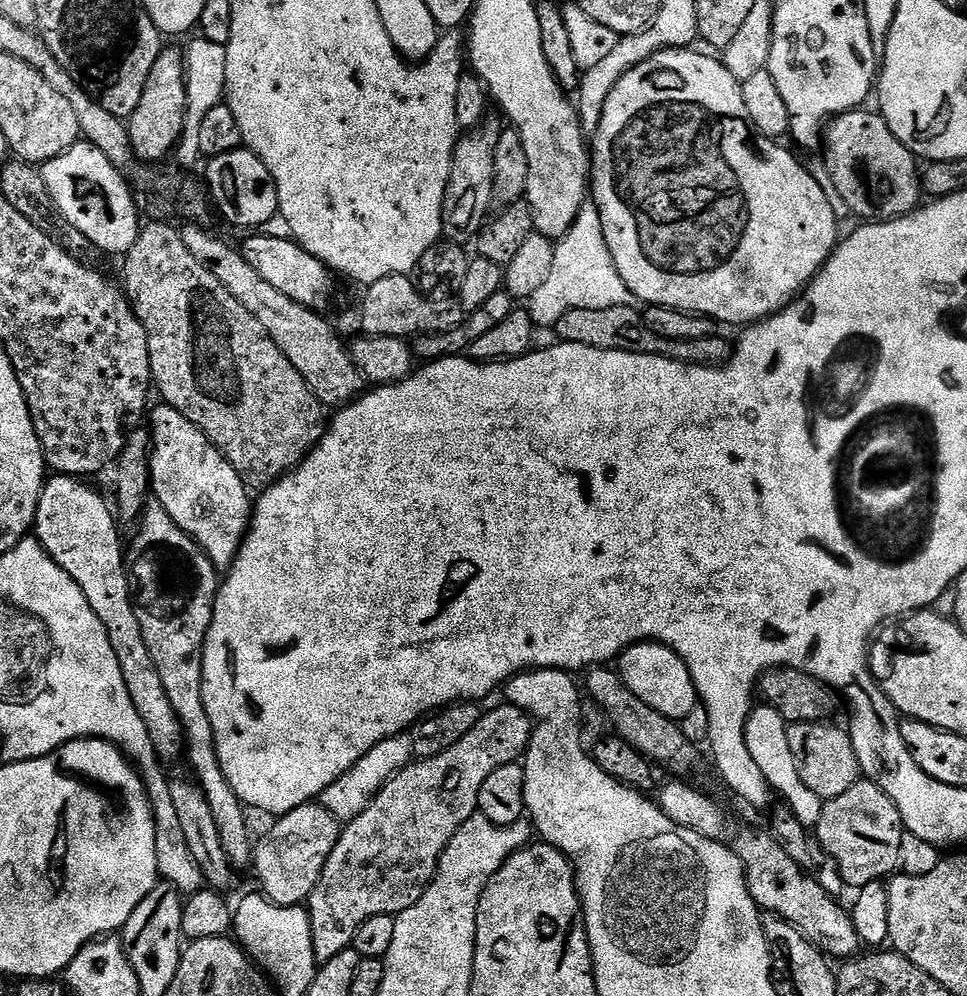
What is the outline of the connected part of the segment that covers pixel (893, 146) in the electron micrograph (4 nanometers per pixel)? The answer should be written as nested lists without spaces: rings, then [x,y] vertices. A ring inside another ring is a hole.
[[[853,110],[841,116],[833,116],[822,133],[822,159],[830,174],[830,182],[834,182],[838,194],[842,194],[842,202],[850,206],[852,216],[861,216],[861,221],[883,222],[909,216],[922,204],[922,168],[918,157],[906,145],[898,142],[879,111],[864,111]]]

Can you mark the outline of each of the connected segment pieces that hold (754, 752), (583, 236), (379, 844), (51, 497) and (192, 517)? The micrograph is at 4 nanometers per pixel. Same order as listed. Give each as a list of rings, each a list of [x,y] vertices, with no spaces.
[[[757,705],[749,713],[744,727],[744,737],[747,750],[750,751],[750,758],[754,759],[756,768],[761,770],[773,793],[782,796],[781,801],[805,827],[814,828],[821,817],[823,801],[818,798],[814,790],[807,789],[798,775],[798,768],[790,751],[787,724],[782,716],[768,705]]]
[[[585,202],[574,218],[574,226],[565,236],[555,241],[554,262],[546,283],[526,301],[526,311],[537,329],[555,329],[558,318],[570,310],[606,310],[610,306],[636,308],[636,295],[622,282],[614,258],[610,258],[610,246],[606,246],[606,234],[602,234],[602,218],[595,204]]]
[[[507,702],[501,708],[492,708],[481,715],[478,726],[470,730],[454,746],[442,750],[434,758],[425,760],[413,759],[401,772],[358,814],[358,818],[347,821],[341,827],[340,837],[330,850],[330,858],[326,858],[326,866],[318,878],[318,886],[310,893],[306,901],[310,930],[314,942],[314,954],[317,961],[323,962],[334,958],[334,954],[342,954],[352,946],[354,934],[358,934],[358,926],[375,916],[396,916],[404,912],[422,894],[432,882],[436,868],[440,865],[440,856],[446,846],[458,834],[458,830],[468,819],[477,815],[478,790],[482,790],[482,782],[498,770],[498,766],[517,763],[528,751],[528,739],[532,737],[533,721],[527,720],[525,709],[515,708]]]
[[[49,475],[38,498],[34,535],[46,554],[50,554],[50,558],[54,558],[54,562],[78,582],[82,594],[86,594],[86,602],[90,602],[91,609],[98,614],[98,622],[106,626],[106,638],[110,638],[110,646],[114,646],[114,658],[118,658],[122,682],[126,682],[130,702],[134,702],[134,710],[138,710],[142,717],[146,734],[150,734],[150,742],[154,742],[156,759],[171,766],[179,756],[181,759],[185,755],[184,728],[178,714],[174,714],[174,706],[170,706],[170,697],[166,695],[166,686],[162,686],[158,666],[154,666],[146,638],[142,638],[142,626],[138,626],[134,588],[122,544],[120,548],[117,517],[109,501],[107,504],[88,484],[91,483],[75,476]]]
[[[163,402],[151,409],[150,427],[150,492],[155,503],[160,504],[178,522],[178,526],[210,558],[218,570],[227,570],[236,561],[238,550],[252,518],[253,501],[248,501],[250,489],[242,482],[238,470],[194,426],[194,422],[178,414],[176,408]]]

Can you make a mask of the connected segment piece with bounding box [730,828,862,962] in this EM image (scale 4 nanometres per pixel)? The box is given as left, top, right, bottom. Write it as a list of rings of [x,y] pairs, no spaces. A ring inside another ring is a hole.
[[[744,828],[737,834],[736,841],[734,840],[735,836],[730,847],[742,862],[744,877],[757,908],[773,916],[780,916],[786,922],[790,922],[790,926],[794,926],[799,930],[818,951],[829,958],[837,956],[840,962],[844,962],[855,957],[861,951],[862,945],[858,934],[854,930],[854,922],[849,909],[847,907],[843,908],[839,904],[841,903],[839,899],[827,893],[815,875],[809,874],[805,869],[800,868],[798,862],[794,862],[794,858],[789,858],[786,850],[782,850],[782,846],[778,846],[778,842],[772,836],[771,831],[759,832],[756,828]]]

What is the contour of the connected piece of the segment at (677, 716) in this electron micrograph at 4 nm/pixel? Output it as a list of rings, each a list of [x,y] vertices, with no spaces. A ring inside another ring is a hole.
[[[650,640],[632,644],[620,653],[618,671],[630,694],[646,702],[650,710],[677,722],[684,722],[695,708],[697,711],[698,697],[690,670],[686,662],[682,662],[682,658],[678,658],[678,654],[674,654],[674,650],[670,650],[665,644]]]

